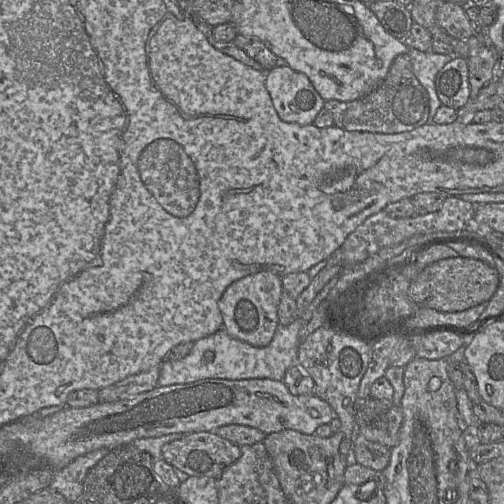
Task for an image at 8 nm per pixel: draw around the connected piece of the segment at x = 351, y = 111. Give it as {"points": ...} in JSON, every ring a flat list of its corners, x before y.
{"points":[[407,54,397,56,385,79,364,97,350,102,328,100,324,108,332,114,334,126,346,131,396,134,429,123,428,94,414,76]]}

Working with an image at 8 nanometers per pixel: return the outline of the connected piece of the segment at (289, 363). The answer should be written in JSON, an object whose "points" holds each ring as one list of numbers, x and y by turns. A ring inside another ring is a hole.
{"points":[[296,319,289,325,279,324,271,342,265,347,255,347,229,335,225,329,194,342,187,356,179,360,166,359,160,365,158,386,187,384,203,379,272,379,283,381,286,371,298,366,298,333,306,322]]}

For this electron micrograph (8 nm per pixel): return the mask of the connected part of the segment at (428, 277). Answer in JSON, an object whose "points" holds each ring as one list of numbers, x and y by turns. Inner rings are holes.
{"points":[[453,257,435,261,414,278,411,297,419,307,442,312,457,312,488,302,500,282,499,273,490,265,476,259]]}

